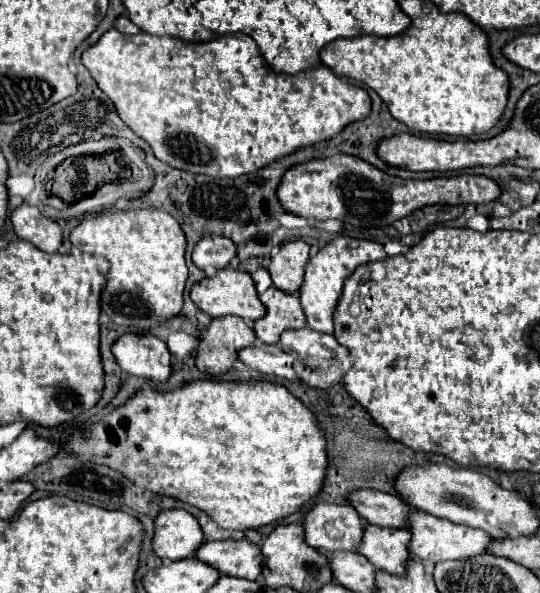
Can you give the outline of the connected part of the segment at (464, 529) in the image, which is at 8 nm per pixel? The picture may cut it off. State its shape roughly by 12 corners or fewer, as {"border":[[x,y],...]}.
{"border":[[421,511],[409,517],[417,559],[489,553],[493,537]]}

